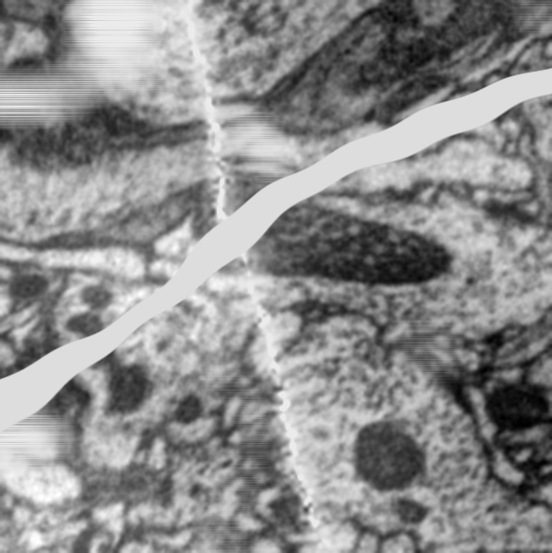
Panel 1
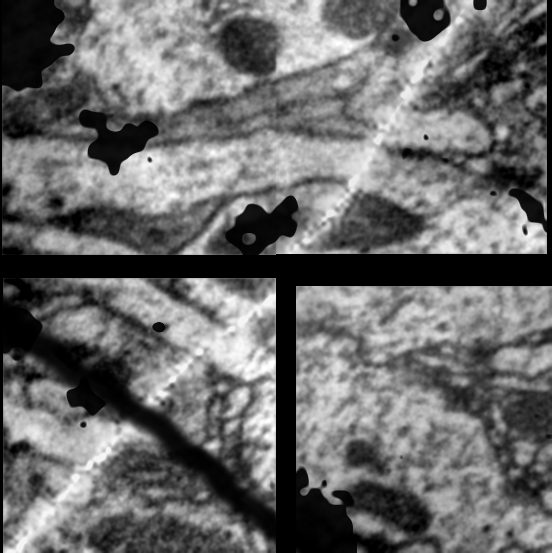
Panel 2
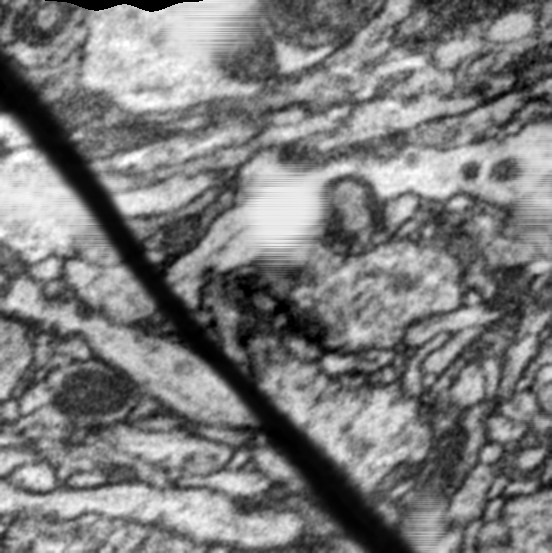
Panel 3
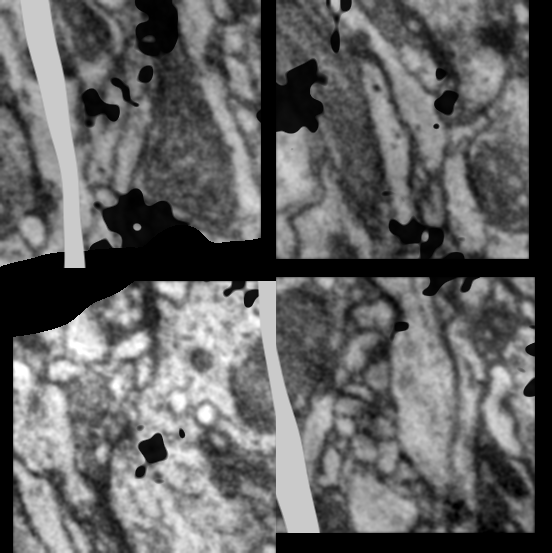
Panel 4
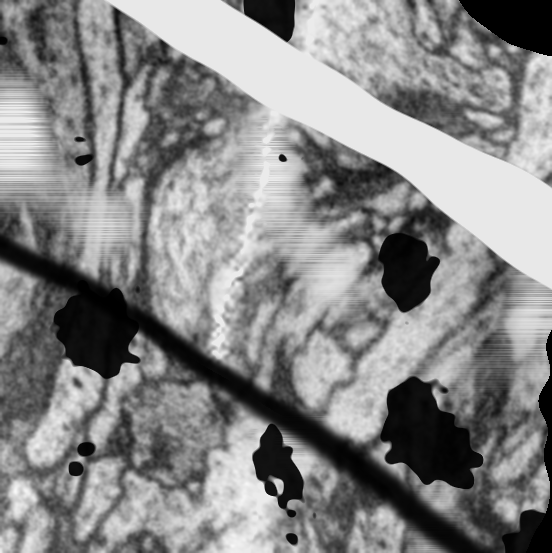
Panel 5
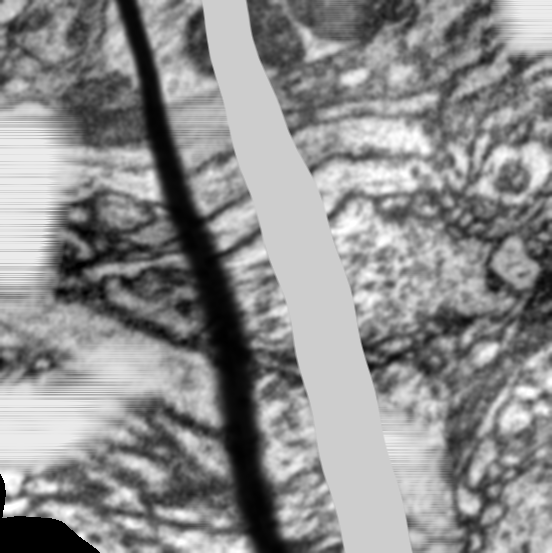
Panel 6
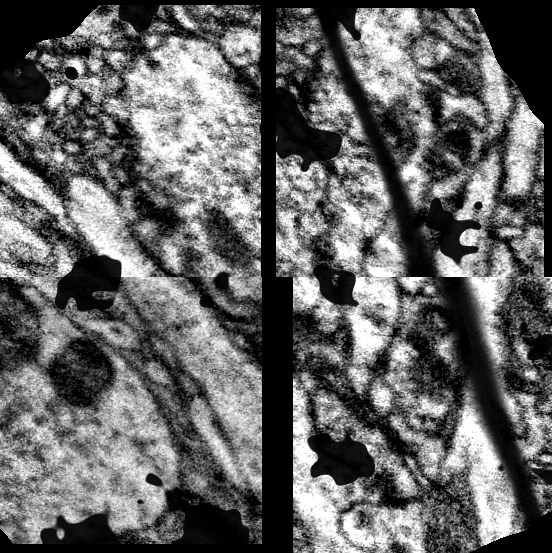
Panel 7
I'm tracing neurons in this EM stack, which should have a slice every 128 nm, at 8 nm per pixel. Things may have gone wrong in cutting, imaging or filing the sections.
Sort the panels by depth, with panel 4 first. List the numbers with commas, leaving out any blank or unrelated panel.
4, 5, 3, 6, 7, 2, 1

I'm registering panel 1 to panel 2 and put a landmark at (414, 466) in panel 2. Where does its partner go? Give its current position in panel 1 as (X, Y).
(406, 454)

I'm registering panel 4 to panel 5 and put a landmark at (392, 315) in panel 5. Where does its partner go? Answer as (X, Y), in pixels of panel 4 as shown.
(404, 461)

